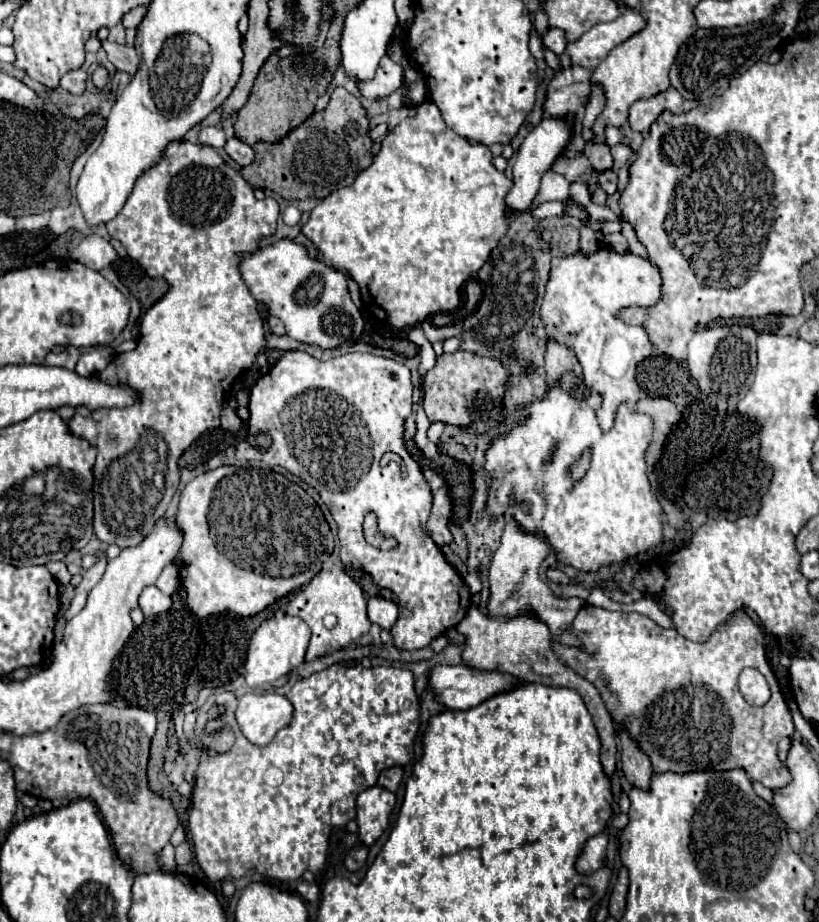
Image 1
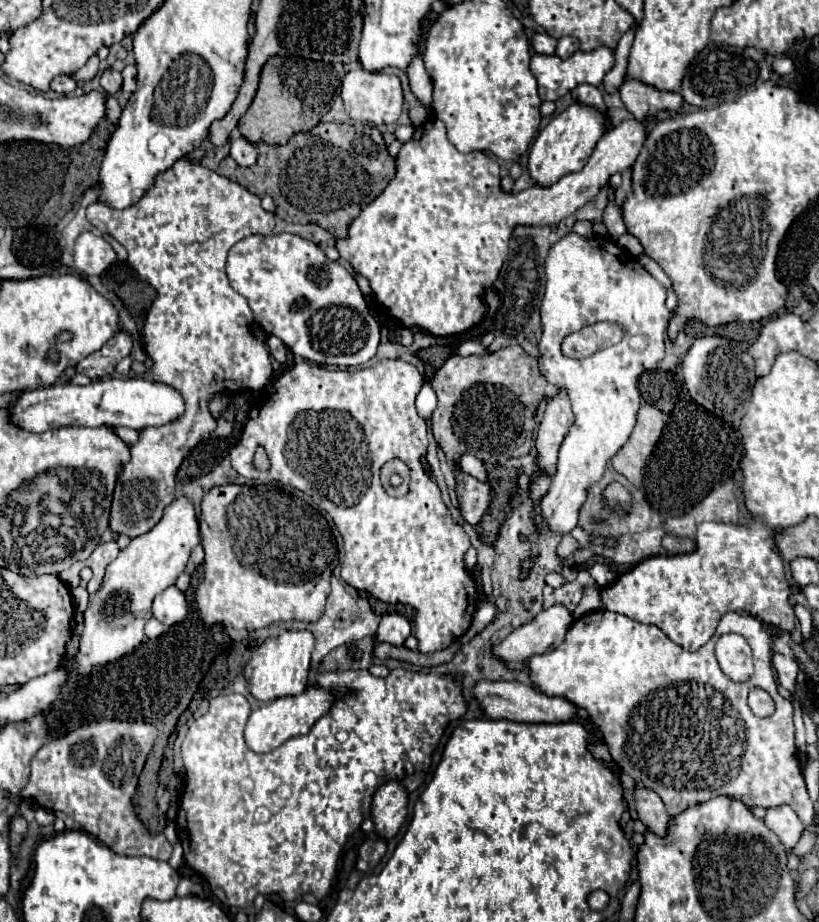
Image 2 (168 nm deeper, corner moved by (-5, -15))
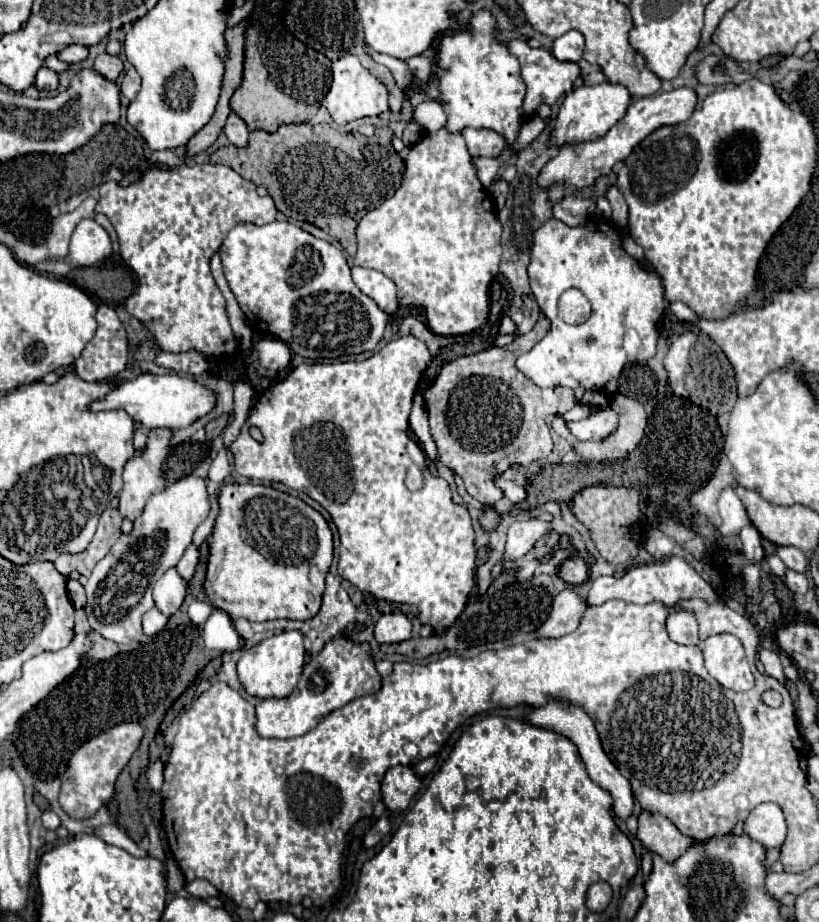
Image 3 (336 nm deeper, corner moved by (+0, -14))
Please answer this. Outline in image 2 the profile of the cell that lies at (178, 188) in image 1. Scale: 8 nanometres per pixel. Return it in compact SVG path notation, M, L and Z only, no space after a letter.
M187 158L177 160L171 168L157 174L153 186L145 192L145 196L123 210L109 208L105 202L93 202L87 208L87 220L101 232L117 238L127 254L129 264L135 268L139 278L151 284L157 292L151 308L147 310L143 324L143 342L147 356L153 358L153 368L141 378L157 380L177 388L185 400L185 414L171 424L159 428L141 430L139 442L131 446L131 460L125 464L117 488L113 494L111 520L109 526L115 534L127 534L129 538L141 536L161 520L161 512L165 504L175 500L175 474L185 454L197 446L203 438L215 430L215 418L209 412L209 400L217 392L227 393L227 390L261 390L271 378L271 358L265 350L263 342L257 340L249 326L253 322L253 312L247 300L237 294L225 274L225 260L229 248L249 236L249 234L271 234L275 228L275 214L261 208L261 198L251 194L245 186L219 176L217 172L193 164Z

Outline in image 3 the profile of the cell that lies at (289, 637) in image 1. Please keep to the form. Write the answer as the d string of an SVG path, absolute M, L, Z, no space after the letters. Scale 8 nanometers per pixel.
M284 631L280 635L268 637L258 645L246 649L238 661L238 679L246 689L246 693L258 699L288 697L302 675L304 653L306 653L302 641L304 641L304 635L300 635L300 631Z

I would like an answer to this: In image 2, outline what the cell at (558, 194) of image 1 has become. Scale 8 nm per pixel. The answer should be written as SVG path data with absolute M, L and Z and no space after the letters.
M429 118L417 128L413 138L403 144L397 156L397 174L385 192L361 210L361 216L349 226L349 238L337 240L337 250L357 272L369 278L377 302L387 314L407 328L421 328L433 336L453 336L475 326L487 312L483 294L497 280L507 258L511 232L517 224L557 224L577 208L591 202L611 174L625 172L633 166L643 148L649 120L623 120L605 132L583 170L565 174L551 186L531 186L517 194L501 190L499 166L485 152L459 152L447 138L445 124Z

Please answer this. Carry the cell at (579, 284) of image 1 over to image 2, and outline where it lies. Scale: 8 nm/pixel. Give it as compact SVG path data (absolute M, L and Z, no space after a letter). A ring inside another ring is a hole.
M569 232L549 248L545 260L545 294L541 302L543 338L539 342L539 372L545 376L549 384L557 384L559 388L567 390L575 412L575 422L559 448L557 474L551 480L549 492L539 502L543 524L555 534L567 534L577 526L577 512L587 498L587 488L593 486L597 480L601 480L607 462L627 442L635 426L635 414L641 404L637 380L645 370L657 368L657 364L665 356L665 330L669 322L669 310L665 306L665 298L667 290L639 264L639 260L633 254L623 250L609 236L583 238L575 232ZM595 322L613 322L623 328L625 336L621 338L621 342L603 348L583 360L563 356L561 352L563 338Z

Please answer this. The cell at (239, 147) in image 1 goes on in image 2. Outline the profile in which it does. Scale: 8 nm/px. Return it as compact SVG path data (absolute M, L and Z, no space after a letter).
M237 138L235 142L231 142L231 156L233 160L237 160L237 164L241 166L253 166L257 160L257 152L255 146L247 140L247 138Z

